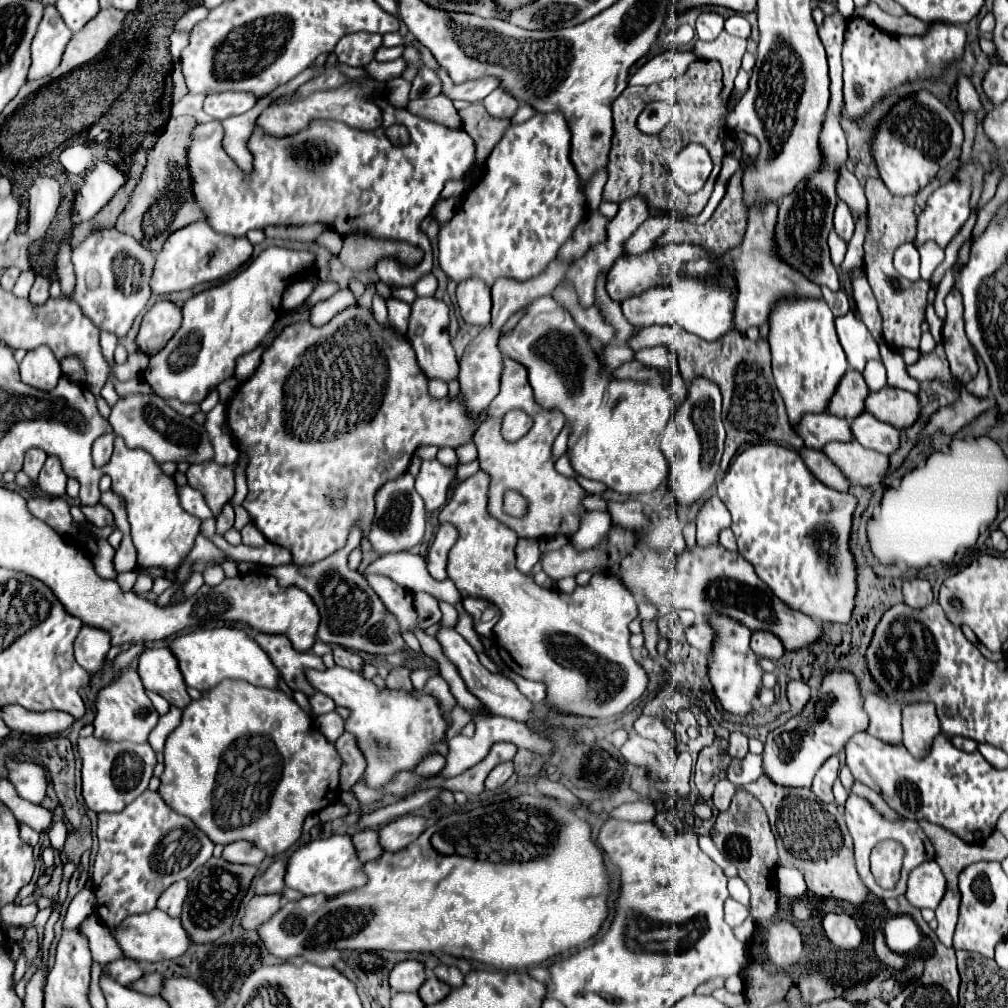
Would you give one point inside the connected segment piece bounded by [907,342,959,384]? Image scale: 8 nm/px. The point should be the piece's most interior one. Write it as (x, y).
(932, 366)

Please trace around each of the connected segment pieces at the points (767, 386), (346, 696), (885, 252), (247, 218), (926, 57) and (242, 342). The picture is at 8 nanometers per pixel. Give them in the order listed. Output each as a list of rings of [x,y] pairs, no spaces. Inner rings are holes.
[[[679,328],[673,352],[679,358],[679,370],[687,384],[693,382],[697,376],[703,376],[707,380],[713,380],[721,390],[725,408],[723,424],[727,430],[725,452],[721,459],[723,472],[727,472],[735,452],[749,442],[777,442],[795,450],[801,450],[805,446],[801,436],[793,430],[793,426],[787,420],[783,398],[771,374],[771,350],[765,338],[753,342],[741,330],[733,328],[725,336],[721,336],[721,340],[705,342],[699,336],[687,334],[683,328]]]
[[[341,666],[329,670],[305,670],[305,678],[317,692],[335,700],[337,706],[347,706],[351,716],[345,720],[345,730],[355,734],[359,748],[367,758],[367,770],[363,778],[369,786],[385,786],[399,770],[413,770],[421,758],[433,750],[433,744],[445,736],[445,718],[437,700],[431,696],[413,698],[413,692],[379,692],[371,680]]]
[[[867,178],[865,184],[865,196],[869,200],[869,212],[867,212],[867,236],[865,236],[865,274],[873,288],[873,294],[879,302],[879,312],[883,316],[883,330],[885,330],[885,342],[895,348],[919,348],[921,338],[921,324],[925,322],[925,308],[927,308],[927,294],[929,294],[929,282],[917,280],[911,282],[907,278],[899,278],[899,272],[893,268],[893,252],[899,244],[913,242],[913,236],[917,232],[917,216],[913,212],[917,194],[897,198],[893,196],[883,180],[879,178]]]
[[[377,96],[375,104],[381,108],[383,120],[379,128],[369,132],[349,128],[347,124],[335,120],[313,120],[309,122],[309,128],[297,134],[265,136],[265,130],[255,122],[249,136],[249,152],[255,152],[255,156],[261,156],[263,152],[263,160],[255,158],[251,172],[243,172],[223,150],[221,140],[225,130],[219,120],[197,124],[193,130],[193,142],[189,146],[189,168],[193,176],[193,194],[205,210],[207,222],[213,226],[213,230],[233,236],[245,236],[253,228],[263,230],[267,226],[305,226],[321,222],[333,226],[333,230],[341,234],[361,232],[371,238],[403,240],[425,252],[425,260],[417,266],[415,280],[409,280],[409,286],[415,286],[415,282],[433,268],[433,248],[427,234],[421,230],[421,222],[429,216],[431,208],[439,200],[445,182],[465,176],[473,164],[475,146],[463,130],[453,132],[443,124],[413,116],[407,108],[395,108],[385,96]],[[393,124],[407,128],[407,144],[391,144],[385,130]]]
[[[849,18],[843,44],[843,92],[847,114],[859,118],[873,102],[883,98],[889,88],[895,88],[905,80],[941,74],[947,62],[963,54],[965,40],[965,30],[955,24],[929,24],[923,36],[891,36],[865,20]]]
[[[269,246],[235,278],[189,298],[183,304],[181,330],[173,336],[173,340],[169,340],[169,344],[161,352],[157,352],[151,358],[149,370],[145,370],[145,374],[143,374],[143,378],[151,386],[151,390],[157,392],[161,398],[175,398],[183,404],[187,404],[187,402],[201,404],[209,396],[209,392],[213,392],[217,388],[217,384],[235,376],[237,358],[251,352],[253,348],[257,348],[261,344],[261,340],[267,336],[267,332],[273,328],[275,320],[281,314],[281,294],[289,284],[287,276],[291,276],[291,280],[293,280],[295,276],[301,274],[305,264],[309,266],[311,262],[313,262],[313,254],[309,254],[309,252]]]

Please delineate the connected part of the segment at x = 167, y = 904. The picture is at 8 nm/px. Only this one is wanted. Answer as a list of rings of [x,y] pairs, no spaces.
[[[179,880],[179,882],[171,884],[161,894],[161,898],[157,902],[157,908],[161,908],[163,912],[167,912],[171,918],[179,918],[181,916],[183,902],[185,902],[185,896],[187,896],[187,888],[189,888],[189,882],[187,880]]]

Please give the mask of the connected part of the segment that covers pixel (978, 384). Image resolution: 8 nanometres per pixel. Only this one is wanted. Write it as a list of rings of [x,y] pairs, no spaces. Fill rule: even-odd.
[[[977,356],[977,362],[979,362],[979,372],[977,372],[977,376],[975,376],[969,384],[965,384],[965,388],[967,388],[971,394],[975,394],[975,396],[985,398],[985,396],[989,394],[989,376],[987,376],[985,364],[981,364],[981,358],[979,358],[979,356]]]

